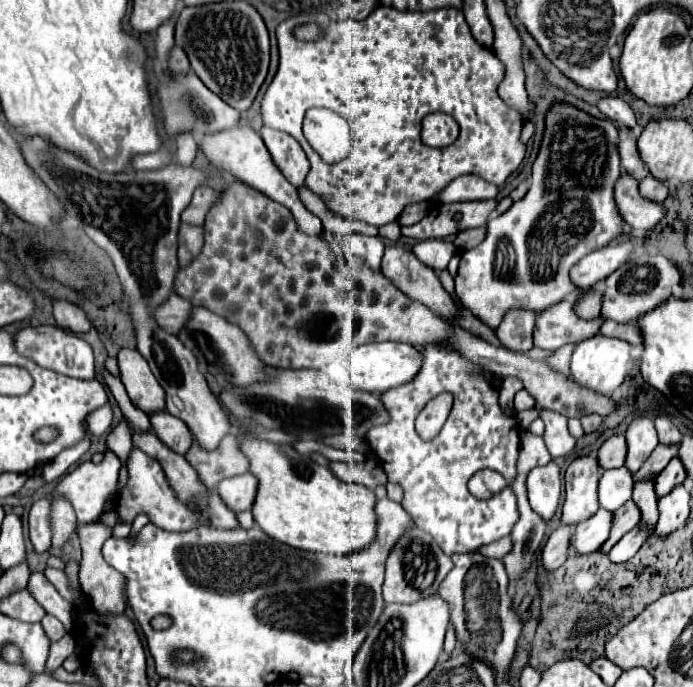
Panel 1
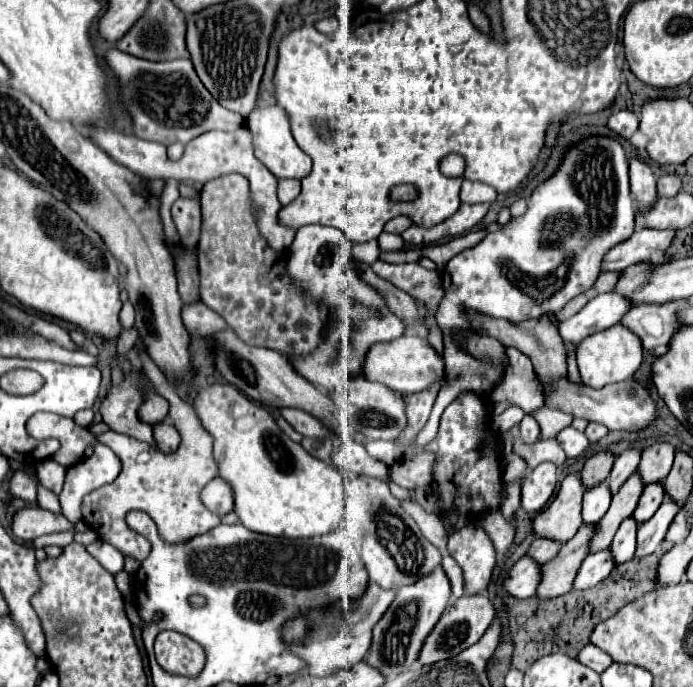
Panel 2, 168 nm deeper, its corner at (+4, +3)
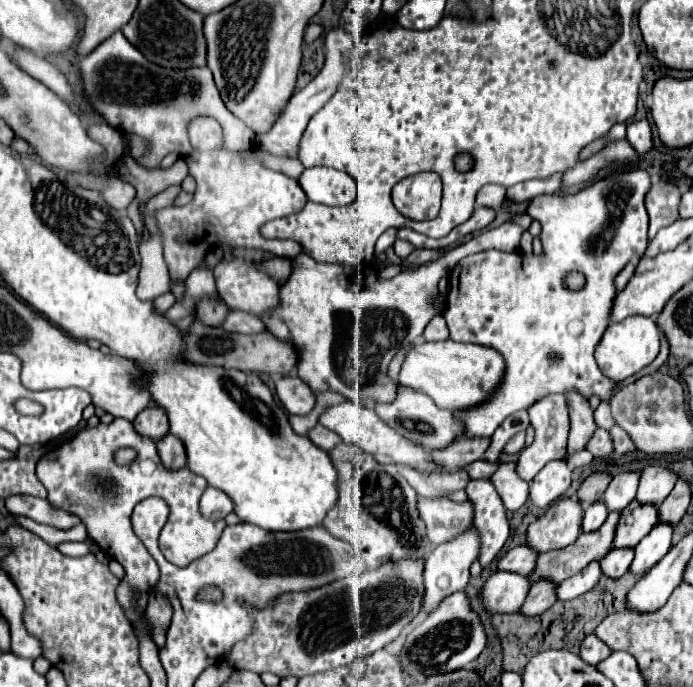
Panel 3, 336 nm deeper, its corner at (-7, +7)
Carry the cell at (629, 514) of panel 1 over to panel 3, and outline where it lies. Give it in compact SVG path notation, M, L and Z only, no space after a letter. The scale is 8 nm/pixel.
M538 579L530 593L528 593L528 599L524 601L524 607L520 609L520 613L524 615L540 615L544 613L548 607L552 607L556 603L556 589L558 585L550 579Z

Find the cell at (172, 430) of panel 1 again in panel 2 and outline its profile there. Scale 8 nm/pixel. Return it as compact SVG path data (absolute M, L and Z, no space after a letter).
M171 421L157 423L157 425L153 427L153 439L155 439L157 449L161 449L163 453L173 453L173 451L177 451L177 447L179 447L179 443L181 443L181 435L179 435L179 431L173 427Z

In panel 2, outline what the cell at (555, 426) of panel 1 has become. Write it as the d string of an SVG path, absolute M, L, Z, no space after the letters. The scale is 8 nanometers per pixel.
M573 427L563 429L563 431L557 435L557 441L559 441L559 445L563 447L563 451L567 453L567 457L571 457L571 459L579 457L579 455L589 447L589 439L587 439L581 431L577 431L577 429L573 429Z

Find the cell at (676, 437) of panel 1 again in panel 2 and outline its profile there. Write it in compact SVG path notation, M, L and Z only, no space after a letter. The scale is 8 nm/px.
M655 443L641 455L641 463L637 467L641 483L663 483L671 471L675 457L675 449L669 443Z

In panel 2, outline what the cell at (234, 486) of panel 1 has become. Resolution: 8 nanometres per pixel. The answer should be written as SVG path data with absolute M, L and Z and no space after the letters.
M223 479L209 481L201 491L201 503L205 503L205 507L219 517L231 513L233 511L231 487Z

